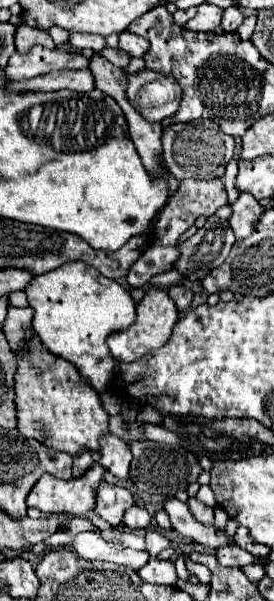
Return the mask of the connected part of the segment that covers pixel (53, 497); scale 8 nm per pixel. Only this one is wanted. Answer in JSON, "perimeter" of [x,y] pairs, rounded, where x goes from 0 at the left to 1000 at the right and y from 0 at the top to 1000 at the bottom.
{"perimeter":[[[336,772],[299,792],[255,795],[255,799],[226,799],[226,795],[204,795],[204,792],[168,789],[168,792],[153,792],[153,795],[124,805],[124,812],[117,812],[117,819],[102,822],[95,835],[102,835],[102,842],[124,842],[124,845],[139,845],[146,852],[168,852],[168,855],[234,852],[234,855],[314,859],[314,862],[328,862],[328,869],[350,872],[365,882],[409,882],[427,887],[453,887],[456,874],[445,872],[412,877],[394,872],[394,869],[380,869],[372,862],[358,862],[358,859],[343,855],[343,849],[336,849],[336,845],[343,845],[343,835],[350,835],[350,832],[343,832],[343,829],[350,829],[350,812],[358,812],[358,805],[372,802],[380,789],[387,789],[387,779],[365,775],[365,772]]]}

